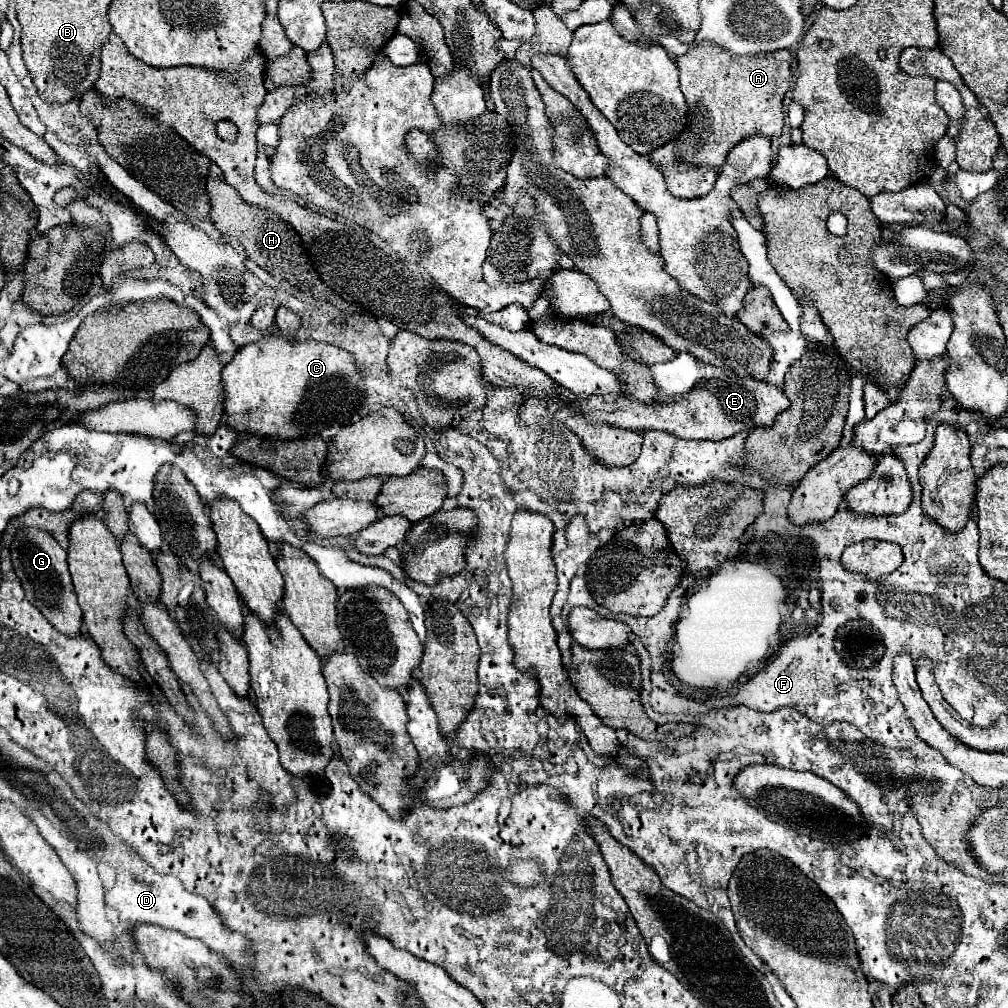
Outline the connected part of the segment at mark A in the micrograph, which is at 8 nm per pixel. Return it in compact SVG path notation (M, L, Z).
M701 40L677 58L681 70L681 92L689 106L689 124L677 140L649 154L655 164L705 164L723 166L727 152L747 136L757 132L779 136L783 128L781 100L791 88L791 52L735 56L727 50Z

